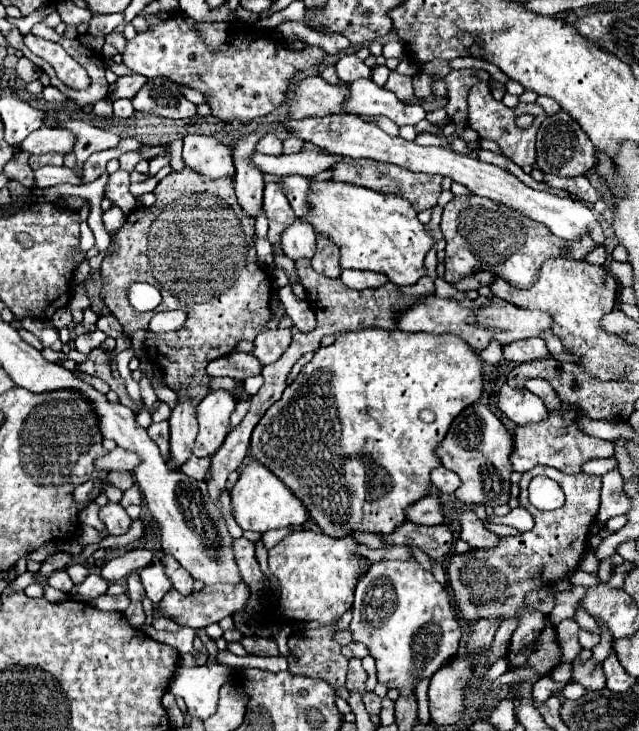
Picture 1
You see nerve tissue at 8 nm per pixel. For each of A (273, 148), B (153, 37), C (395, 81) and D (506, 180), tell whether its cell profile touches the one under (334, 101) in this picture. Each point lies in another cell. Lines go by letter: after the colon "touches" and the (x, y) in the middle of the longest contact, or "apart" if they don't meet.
A: apart
B: touches (288, 92)
C: apart
D: touches (315, 116)

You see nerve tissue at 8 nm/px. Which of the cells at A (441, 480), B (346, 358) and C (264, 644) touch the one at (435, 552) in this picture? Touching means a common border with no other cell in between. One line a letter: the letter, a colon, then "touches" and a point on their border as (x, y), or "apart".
A: apart
B: touches (394, 530)
C: apart

